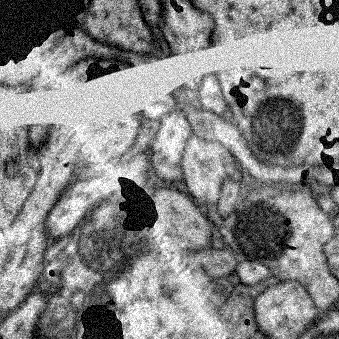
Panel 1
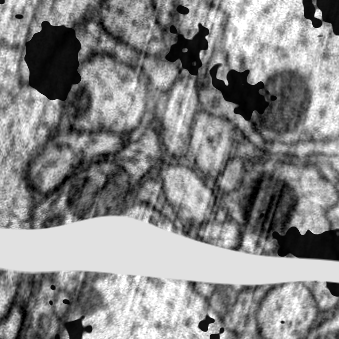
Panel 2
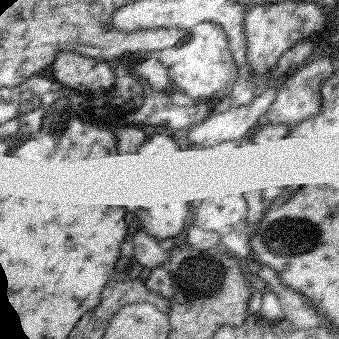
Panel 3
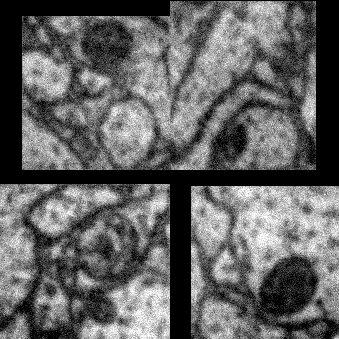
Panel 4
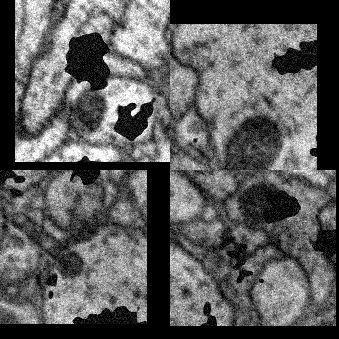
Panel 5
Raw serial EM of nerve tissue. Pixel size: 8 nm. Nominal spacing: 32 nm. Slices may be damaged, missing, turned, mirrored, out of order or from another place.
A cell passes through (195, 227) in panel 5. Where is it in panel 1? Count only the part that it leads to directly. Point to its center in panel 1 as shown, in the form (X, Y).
(218, 263)

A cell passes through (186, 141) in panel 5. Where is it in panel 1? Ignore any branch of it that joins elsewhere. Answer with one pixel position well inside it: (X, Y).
(212, 99)

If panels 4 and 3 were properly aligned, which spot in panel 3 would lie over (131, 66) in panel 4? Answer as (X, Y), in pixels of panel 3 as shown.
(193, 304)

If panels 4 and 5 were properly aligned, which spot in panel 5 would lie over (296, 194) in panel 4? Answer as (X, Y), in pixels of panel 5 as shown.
(263, 52)

